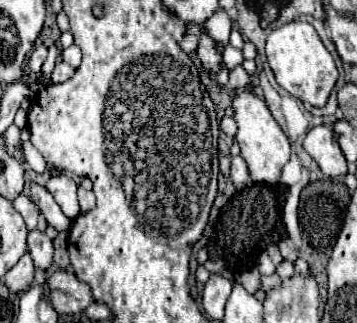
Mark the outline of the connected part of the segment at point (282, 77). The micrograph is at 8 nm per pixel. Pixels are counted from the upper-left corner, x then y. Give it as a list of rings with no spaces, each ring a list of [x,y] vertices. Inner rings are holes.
[[[293,20],[289,24],[283,24],[281,28],[273,30],[267,38],[267,62],[271,70],[275,72],[277,84],[299,98],[305,104],[311,106],[325,106],[327,98],[339,78],[337,66],[333,62],[333,56],[323,46],[319,34],[309,22]]]

